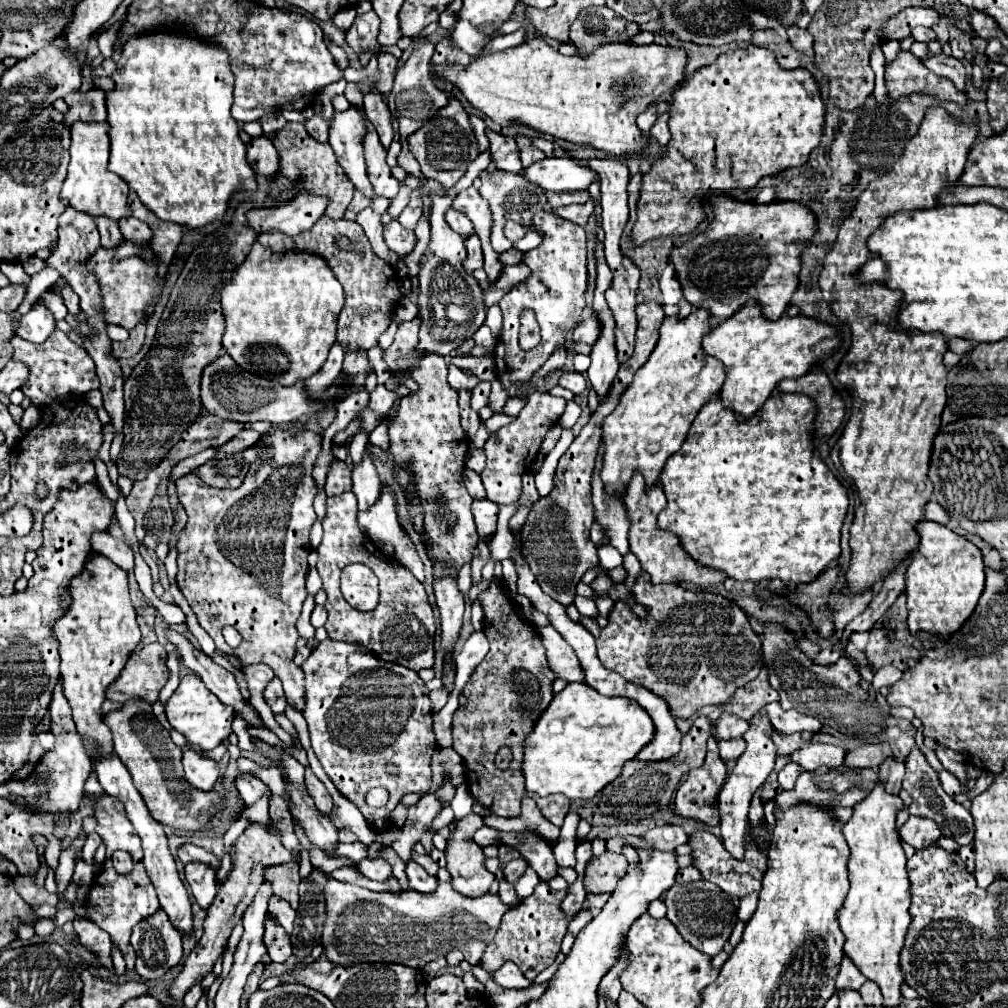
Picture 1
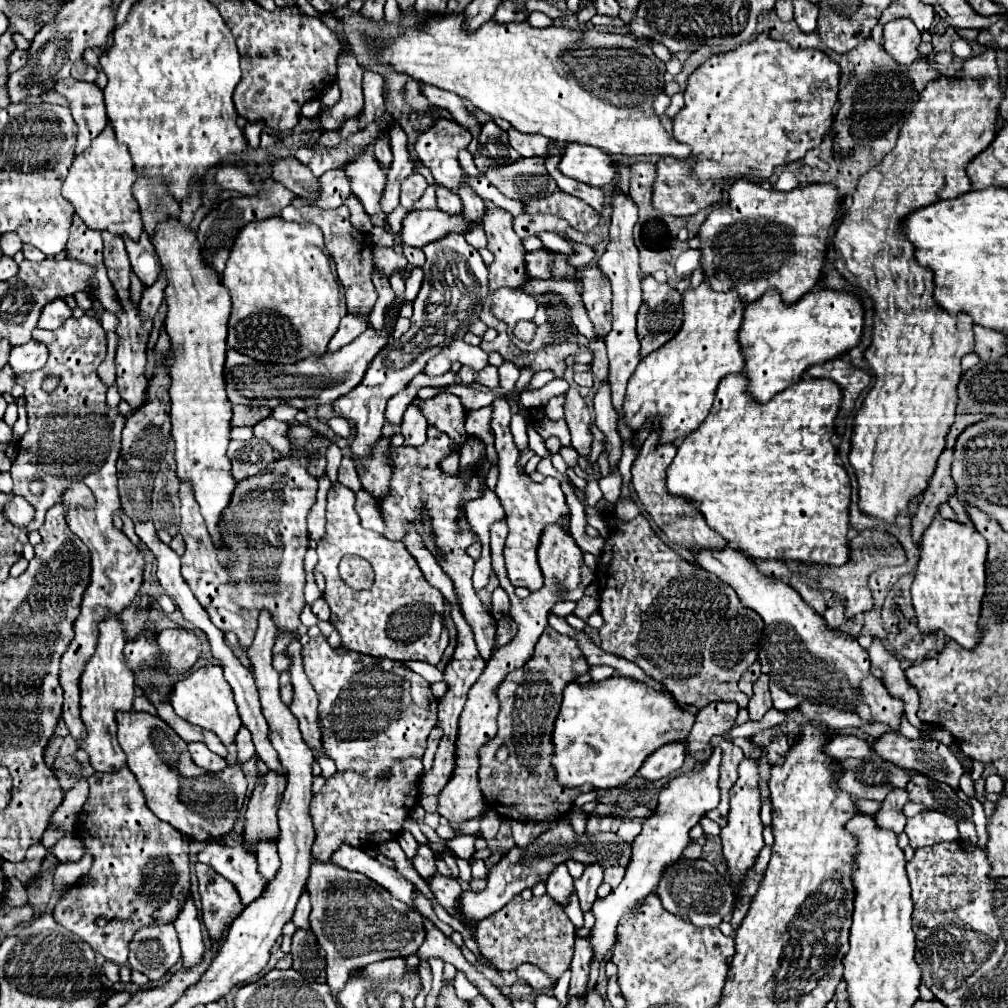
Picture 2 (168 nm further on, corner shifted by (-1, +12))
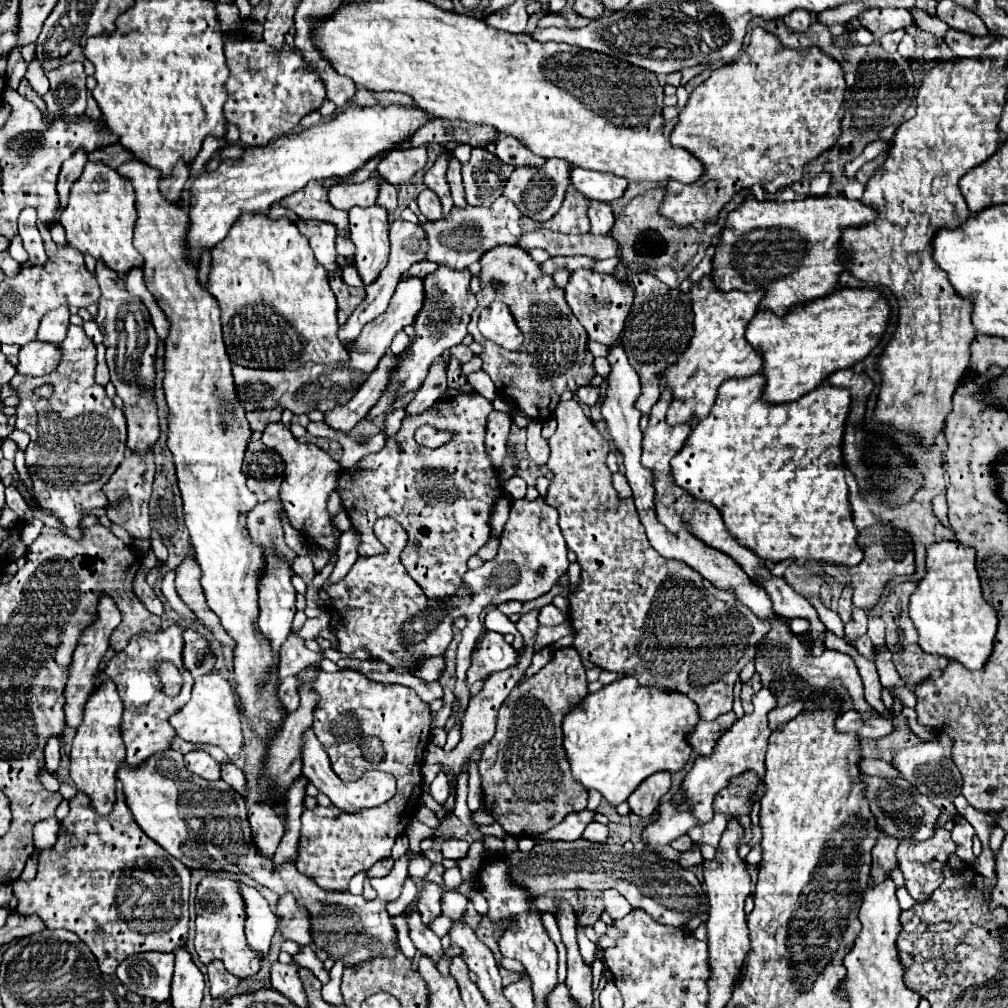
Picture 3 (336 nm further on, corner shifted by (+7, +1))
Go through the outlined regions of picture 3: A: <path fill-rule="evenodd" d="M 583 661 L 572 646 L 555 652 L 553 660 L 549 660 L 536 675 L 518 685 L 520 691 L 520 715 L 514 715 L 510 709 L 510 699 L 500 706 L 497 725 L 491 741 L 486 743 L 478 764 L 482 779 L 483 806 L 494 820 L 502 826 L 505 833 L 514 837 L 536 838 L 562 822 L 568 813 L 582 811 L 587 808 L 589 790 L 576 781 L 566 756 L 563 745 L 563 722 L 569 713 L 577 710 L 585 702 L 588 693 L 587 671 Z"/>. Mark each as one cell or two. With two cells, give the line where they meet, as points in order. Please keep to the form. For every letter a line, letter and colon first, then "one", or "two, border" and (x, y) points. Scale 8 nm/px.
A: one

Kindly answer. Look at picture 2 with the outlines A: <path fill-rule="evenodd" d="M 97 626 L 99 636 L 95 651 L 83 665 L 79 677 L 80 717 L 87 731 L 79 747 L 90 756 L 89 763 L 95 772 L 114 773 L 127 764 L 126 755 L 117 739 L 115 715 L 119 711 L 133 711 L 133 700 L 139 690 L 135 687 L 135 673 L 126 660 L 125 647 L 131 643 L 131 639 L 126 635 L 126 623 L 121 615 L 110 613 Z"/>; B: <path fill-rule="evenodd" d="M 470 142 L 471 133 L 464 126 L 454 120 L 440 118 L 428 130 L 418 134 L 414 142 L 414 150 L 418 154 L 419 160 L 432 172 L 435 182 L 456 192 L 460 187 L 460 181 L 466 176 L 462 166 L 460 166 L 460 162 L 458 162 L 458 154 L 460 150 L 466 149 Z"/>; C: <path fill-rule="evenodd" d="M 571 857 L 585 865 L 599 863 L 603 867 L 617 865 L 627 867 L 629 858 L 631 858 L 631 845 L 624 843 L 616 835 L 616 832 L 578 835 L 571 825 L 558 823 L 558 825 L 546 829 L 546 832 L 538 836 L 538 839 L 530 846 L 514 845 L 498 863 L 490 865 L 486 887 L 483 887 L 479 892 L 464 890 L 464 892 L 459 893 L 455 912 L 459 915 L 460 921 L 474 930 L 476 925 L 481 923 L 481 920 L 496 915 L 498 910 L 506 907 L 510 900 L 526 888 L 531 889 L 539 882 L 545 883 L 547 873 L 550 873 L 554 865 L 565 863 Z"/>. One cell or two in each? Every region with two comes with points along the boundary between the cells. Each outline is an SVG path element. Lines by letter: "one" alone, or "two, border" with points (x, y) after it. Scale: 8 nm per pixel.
A: one
B: one
C: one

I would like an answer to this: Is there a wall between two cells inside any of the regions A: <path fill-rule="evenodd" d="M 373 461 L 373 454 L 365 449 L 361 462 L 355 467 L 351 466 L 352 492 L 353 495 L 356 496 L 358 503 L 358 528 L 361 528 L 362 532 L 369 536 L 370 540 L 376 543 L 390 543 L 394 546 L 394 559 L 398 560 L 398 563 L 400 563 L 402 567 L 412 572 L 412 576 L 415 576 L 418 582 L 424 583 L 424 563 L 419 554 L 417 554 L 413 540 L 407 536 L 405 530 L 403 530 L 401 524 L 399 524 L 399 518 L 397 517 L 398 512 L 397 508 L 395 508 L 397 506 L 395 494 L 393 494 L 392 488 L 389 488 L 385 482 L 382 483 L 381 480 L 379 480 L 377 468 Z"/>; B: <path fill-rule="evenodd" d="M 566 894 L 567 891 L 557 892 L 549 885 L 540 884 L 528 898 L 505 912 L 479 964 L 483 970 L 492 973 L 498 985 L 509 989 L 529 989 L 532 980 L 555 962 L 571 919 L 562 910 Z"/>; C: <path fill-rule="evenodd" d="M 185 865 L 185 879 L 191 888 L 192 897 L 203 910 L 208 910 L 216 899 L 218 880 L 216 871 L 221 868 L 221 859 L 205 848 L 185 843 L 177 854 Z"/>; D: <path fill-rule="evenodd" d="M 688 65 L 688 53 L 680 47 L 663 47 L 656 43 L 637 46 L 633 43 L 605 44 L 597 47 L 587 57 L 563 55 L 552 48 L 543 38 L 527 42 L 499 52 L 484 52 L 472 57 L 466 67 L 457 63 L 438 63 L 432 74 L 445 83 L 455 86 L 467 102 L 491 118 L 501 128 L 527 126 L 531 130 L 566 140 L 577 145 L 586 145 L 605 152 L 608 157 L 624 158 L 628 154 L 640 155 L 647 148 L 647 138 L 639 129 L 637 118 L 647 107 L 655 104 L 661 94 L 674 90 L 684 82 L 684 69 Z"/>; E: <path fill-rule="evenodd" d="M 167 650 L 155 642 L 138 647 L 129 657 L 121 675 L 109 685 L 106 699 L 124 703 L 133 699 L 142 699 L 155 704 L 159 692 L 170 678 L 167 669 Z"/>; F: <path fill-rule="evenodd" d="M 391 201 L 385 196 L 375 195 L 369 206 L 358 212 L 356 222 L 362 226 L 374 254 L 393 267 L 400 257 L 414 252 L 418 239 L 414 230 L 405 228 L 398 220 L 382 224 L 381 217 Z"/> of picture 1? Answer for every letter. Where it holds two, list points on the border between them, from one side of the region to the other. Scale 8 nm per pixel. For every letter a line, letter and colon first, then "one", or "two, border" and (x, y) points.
A: two, border (382, 483), (376, 502), (367, 509), (358, 511)
B: two, border (492, 973), (505, 961), (510, 960), (531, 980)
C: two, border (185, 865), (196, 861), (207, 864), (215, 871)
D: one
E: one
F: two, border (384, 224), (381, 231), (384, 242), (399, 257)

